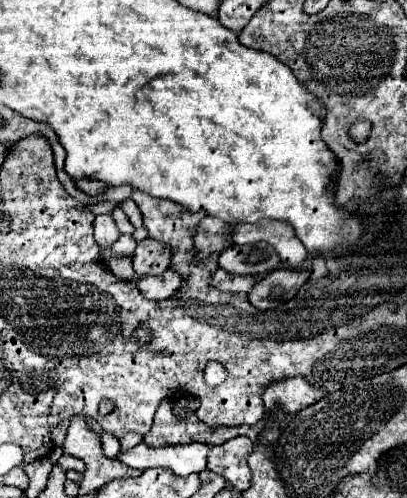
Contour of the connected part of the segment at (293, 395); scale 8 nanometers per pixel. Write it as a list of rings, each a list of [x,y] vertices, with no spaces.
[[[291,377],[281,381],[271,381],[263,391],[263,401],[267,411],[271,411],[275,403],[281,403],[285,413],[297,413],[299,409],[313,405],[326,394],[323,388],[315,389],[313,385],[309,385],[305,377]]]

